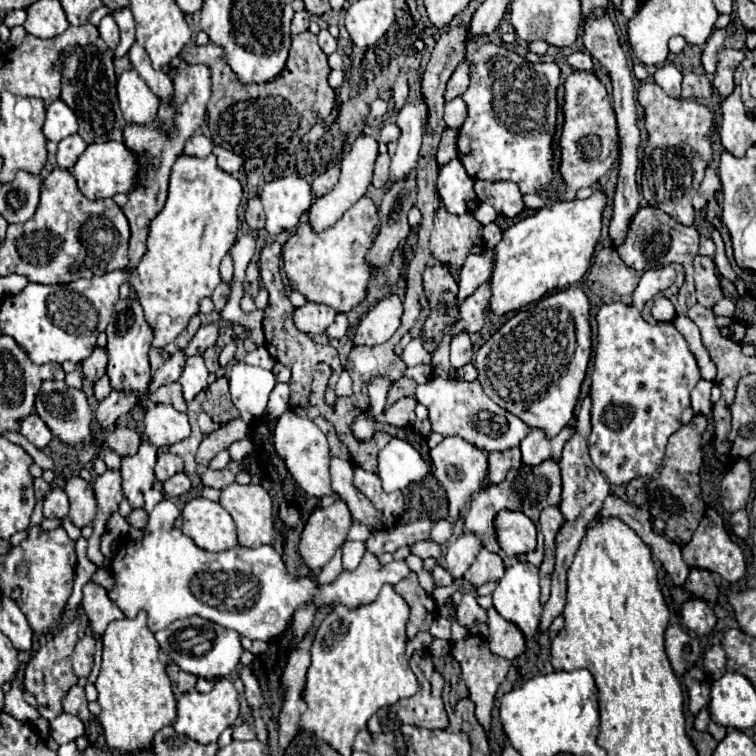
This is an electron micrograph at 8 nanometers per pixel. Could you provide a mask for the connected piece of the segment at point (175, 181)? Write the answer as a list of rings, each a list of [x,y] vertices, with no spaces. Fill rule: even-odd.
[[[182,154],[170,174],[170,188],[168,200],[158,216],[150,222],[148,234],[148,250],[142,256],[140,264],[130,276],[130,292],[142,304],[144,316],[154,330],[154,348],[164,348],[166,344],[174,342],[176,336],[188,326],[188,320],[198,314],[198,302],[206,296],[212,296],[214,288],[220,284],[220,262],[228,254],[230,246],[238,234],[238,206],[242,202],[242,184],[232,176],[226,174],[218,164],[216,156],[210,154],[208,158],[196,158]]]

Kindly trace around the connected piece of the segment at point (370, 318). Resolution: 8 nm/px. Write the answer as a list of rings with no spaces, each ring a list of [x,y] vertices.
[[[396,294],[380,300],[360,322],[354,344],[366,344],[366,346],[378,346],[384,344],[400,326],[402,316],[402,302]]]

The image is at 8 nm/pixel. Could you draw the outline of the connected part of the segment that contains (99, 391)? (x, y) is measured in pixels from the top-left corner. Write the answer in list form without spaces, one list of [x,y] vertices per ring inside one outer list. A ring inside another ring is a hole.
[[[104,374],[104,376],[94,384],[94,396],[96,396],[98,400],[102,400],[102,398],[106,398],[110,392],[112,392],[110,380],[108,380],[108,376]]]

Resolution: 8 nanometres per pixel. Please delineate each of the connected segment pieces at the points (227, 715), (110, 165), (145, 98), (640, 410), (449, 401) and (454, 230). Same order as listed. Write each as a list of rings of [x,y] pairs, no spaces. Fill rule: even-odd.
[[[220,678],[216,680],[214,688],[208,694],[200,694],[198,690],[186,692],[178,698],[178,714],[176,714],[176,722],[174,722],[174,730],[178,734],[186,734],[188,738],[200,742],[200,744],[210,744],[216,742],[216,738],[220,736],[222,730],[226,730],[228,726],[234,724],[236,716],[238,716],[238,692],[234,688],[234,684],[228,678]]]
[[[104,142],[104,144],[88,144],[84,154],[72,168],[72,174],[76,176],[84,196],[96,200],[96,198],[110,198],[116,192],[128,194],[134,188],[136,168],[138,168],[136,156],[128,152],[128,148],[124,148],[124,142]]]
[[[126,70],[118,78],[118,100],[128,124],[148,124],[158,110],[158,96],[146,86],[136,70]]]
[[[670,265],[657,266],[646,270],[639,280],[638,288],[634,290],[634,296],[632,296],[634,302],[632,302],[630,306],[620,304],[620,302],[616,302],[616,304],[604,304],[604,306],[598,310],[598,316],[596,316],[596,320],[598,320],[598,350],[596,350],[594,374],[592,374],[592,388],[590,388],[590,394],[592,394],[592,434],[590,434],[590,438],[588,438],[588,452],[590,452],[590,458],[592,458],[594,466],[606,476],[606,480],[608,480],[610,484],[618,484],[618,486],[624,484],[624,486],[626,486],[630,480],[642,478],[642,476],[650,476],[650,474],[654,474],[654,472],[660,468],[660,462],[662,462],[662,458],[664,458],[666,442],[668,442],[668,438],[680,428],[680,414],[682,414],[684,408],[690,406],[692,388],[694,388],[694,386],[698,384],[698,380],[700,380],[700,372],[698,372],[696,360],[694,360],[692,352],[688,350],[684,336],[674,328],[674,324],[656,324],[656,326],[650,326],[650,324],[644,322],[644,318],[640,316],[640,310],[642,310],[644,302],[648,302],[652,296],[660,294],[662,290],[670,288],[670,286],[674,284],[674,280],[676,280],[676,274],[674,274],[674,270],[672,270],[672,266]]]
[[[434,376],[426,384],[416,388],[416,400],[430,410],[430,424],[432,424],[434,432],[438,432],[442,436],[462,436],[464,440],[476,444],[480,450],[486,450],[486,452],[494,452],[494,450],[502,452],[502,450],[514,448],[530,432],[530,426],[524,424],[516,416],[514,416],[514,422],[500,422],[500,430],[492,430],[492,426],[498,426],[494,422],[492,424],[474,424],[478,420],[476,418],[478,412],[482,412],[482,410],[486,410],[490,414],[498,414],[498,416],[508,416],[506,410],[502,410],[496,402],[492,402],[484,394],[478,380],[464,382],[458,378]]]
[[[440,206],[430,236],[430,252],[434,258],[442,264],[460,268],[470,254],[478,254],[482,250],[482,226],[474,220],[473,214],[466,212],[456,216]]]

